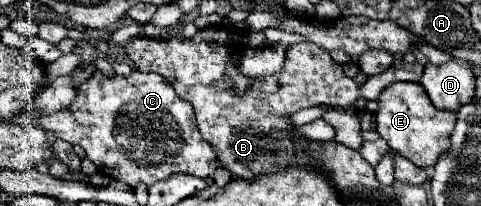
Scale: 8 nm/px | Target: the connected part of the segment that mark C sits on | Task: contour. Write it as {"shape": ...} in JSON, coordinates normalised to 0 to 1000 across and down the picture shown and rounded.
{"shape":[[[206,345],[160,432],[152,500],[110,558],[89,558],[81,597],[119,655],[119,675],[168,704],[202,820],[227,850],[235,879],[260,888],[268,917],[285,917],[289,888],[314,908],[326,879],[347,879],[364,840],[389,840],[430,869],[451,820],[451,762],[443,714],[410,636],[401,529],[389,490],[372,481],[364,432],[335,383],[335,364],[277,345],[268,374],[218,374]]]}

